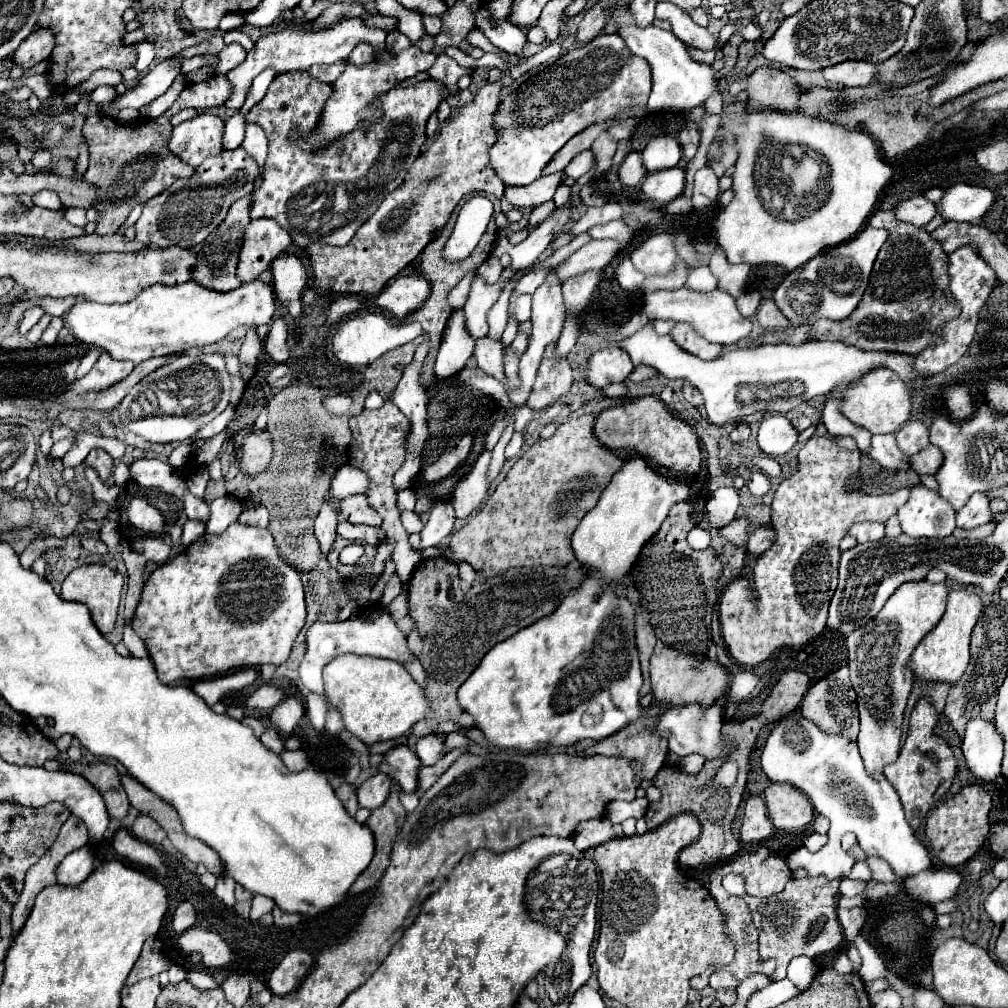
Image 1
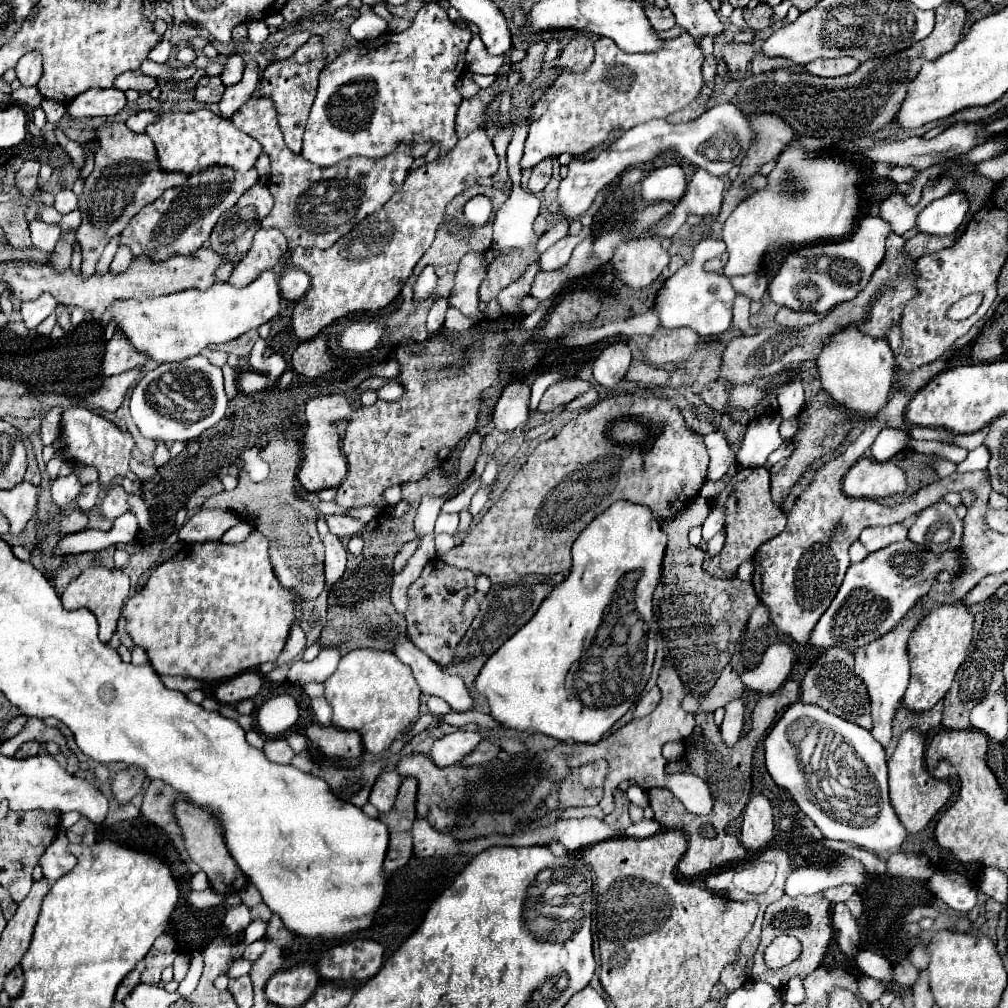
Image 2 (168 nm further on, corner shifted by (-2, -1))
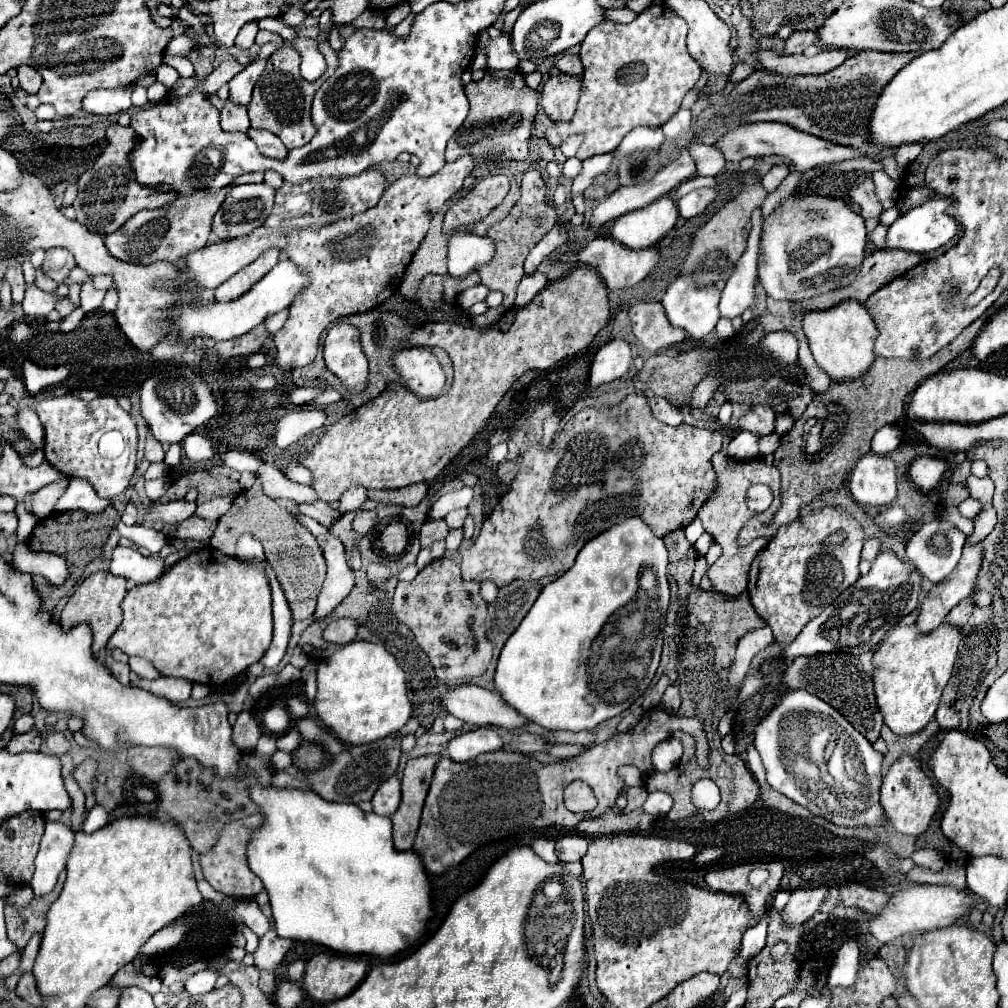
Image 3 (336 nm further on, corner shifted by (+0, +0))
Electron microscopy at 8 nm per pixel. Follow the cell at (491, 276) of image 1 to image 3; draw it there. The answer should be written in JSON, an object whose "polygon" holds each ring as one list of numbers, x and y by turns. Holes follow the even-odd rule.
{"polygon":[[530,172,524,174,520,188,522,188,522,196,516,202,516,206,512,208,510,216,488,230,488,236,496,244,496,254,492,258,492,264,480,266,480,270,478,270,484,286,488,286,490,290,500,290,504,294,504,302,502,302,504,308,514,306,514,294,516,294,518,282,524,276,524,260,526,260,528,252,540,242,540,238,544,234,548,234,552,230,552,226,556,222,556,212,550,210,546,204,546,188,542,184,530,184]]}

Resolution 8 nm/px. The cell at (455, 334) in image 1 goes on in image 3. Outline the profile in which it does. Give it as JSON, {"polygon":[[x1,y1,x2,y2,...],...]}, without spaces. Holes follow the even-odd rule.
{"polygon":[[454,232,448,244,448,274,456,280,464,280,468,278,468,274,488,264,492,256,494,256,494,244,492,240,488,240,488,236,476,236,474,232]]}

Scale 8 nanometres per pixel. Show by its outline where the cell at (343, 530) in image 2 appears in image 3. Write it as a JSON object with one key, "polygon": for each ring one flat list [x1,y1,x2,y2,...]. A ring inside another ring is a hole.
{"polygon":[[318,500,314,504,298,504,298,508,300,508,302,514,318,520,326,528,332,528,340,520,340,516,342,516,336,508,332,508,330,504,322,502,322,500]]}

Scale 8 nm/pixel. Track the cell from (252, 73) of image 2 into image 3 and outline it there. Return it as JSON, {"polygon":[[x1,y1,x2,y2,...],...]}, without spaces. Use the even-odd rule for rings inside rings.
{"polygon":[[226,102,224,108,220,110,220,118,222,118,222,130,226,132,246,132,250,128,244,106]]}

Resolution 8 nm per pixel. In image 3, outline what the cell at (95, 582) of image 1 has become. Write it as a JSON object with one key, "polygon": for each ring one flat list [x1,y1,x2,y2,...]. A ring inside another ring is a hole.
{"polygon":[[94,572,90,576,86,576,74,590,74,594,68,598,62,614,60,614,60,624,64,628,72,628,80,622,90,624,92,632,94,632,94,644,92,644,92,652,98,654,100,650,106,648,108,640,112,638,112,634,116,632,116,628,122,622,122,610,120,610,120,602,126,594,126,580,120,576,114,576,110,572]]}

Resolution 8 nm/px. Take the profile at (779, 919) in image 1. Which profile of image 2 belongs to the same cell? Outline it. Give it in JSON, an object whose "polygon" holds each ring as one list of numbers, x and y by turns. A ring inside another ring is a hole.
{"polygon":[[818,893,814,897,780,897,778,901,770,903,768,909,766,909,766,915,764,915,764,921,762,921,762,937,760,937,760,945,754,953,754,965,750,969,750,977,752,981,766,981,770,983,776,991,784,989,784,985,792,979,792,977,806,977,808,973,812,973,822,957,824,957,824,951,828,947,832,939,832,921,830,921,830,903],[782,933,792,933,794,937,800,939,802,943,802,955,800,959,792,961,790,965,782,967,782,969,770,969,766,967,764,963,764,949,772,943,774,937,782,935]]}

